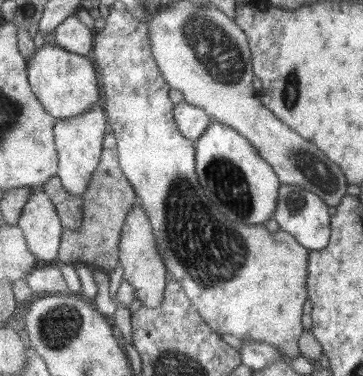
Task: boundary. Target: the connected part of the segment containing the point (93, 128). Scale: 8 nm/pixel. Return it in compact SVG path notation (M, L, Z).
M103 103L94 105L94 109L77 117L59 120L57 123L57 146L61 156L60 178L68 191L85 196L94 178L94 173L102 163L104 152L104 128L106 116L102 110Z

